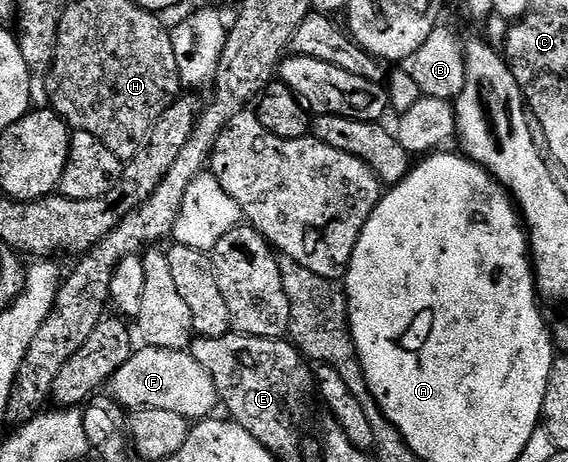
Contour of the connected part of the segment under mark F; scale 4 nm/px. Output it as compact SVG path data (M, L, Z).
M140 346L117 369L111 378L109 394L124 409L165 409L169 413L177 413L188 421L208 418L215 406L220 406L221 398L213 377L205 369L201 361L191 356L190 350L161 349L160 347Z

